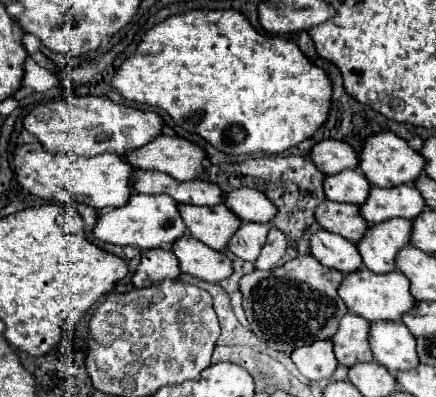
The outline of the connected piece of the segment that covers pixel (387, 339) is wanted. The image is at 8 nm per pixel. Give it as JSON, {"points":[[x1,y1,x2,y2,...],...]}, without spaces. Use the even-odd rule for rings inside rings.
{"points":[[370,322,368,344,374,360,382,364,390,374,414,368,418,364,416,338,408,332,408,328,404,328,402,322]]}

